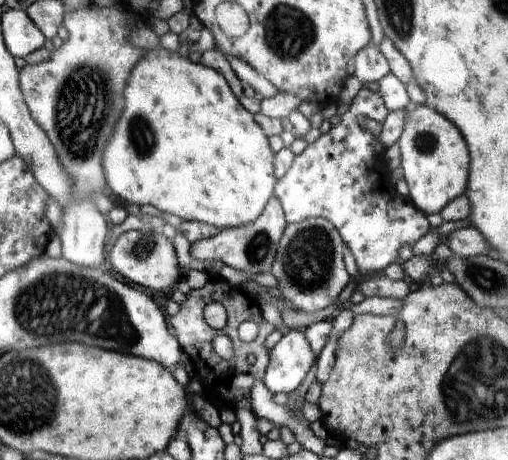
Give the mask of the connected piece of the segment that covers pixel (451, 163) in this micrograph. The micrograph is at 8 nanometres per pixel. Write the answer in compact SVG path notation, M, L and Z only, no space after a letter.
M427 104L408 109L398 141L400 167L408 185L410 203L425 214L440 213L450 201L464 195L470 155L464 137L454 123Z

